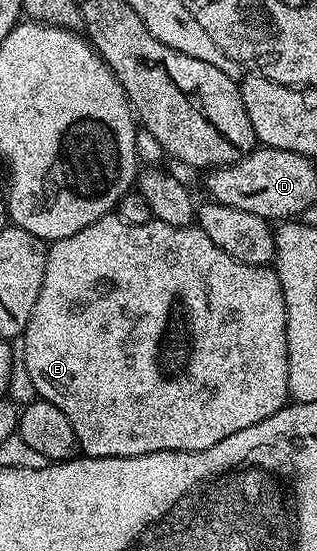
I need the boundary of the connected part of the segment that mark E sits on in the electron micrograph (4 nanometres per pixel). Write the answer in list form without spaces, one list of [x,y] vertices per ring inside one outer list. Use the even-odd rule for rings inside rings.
[[[107,216],[99,218],[97,222],[72,236],[61,238],[59,242],[53,243],[47,249],[46,267],[44,268],[44,280],[40,288],[40,296],[36,300],[36,308],[32,308],[32,316],[26,325],[26,332],[20,338],[20,343],[22,342],[20,358],[21,361],[22,358],[26,361],[26,374],[30,377],[35,392],[38,393],[35,395],[41,401],[50,402],[56,408],[60,408],[60,412],[64,412],[64,416],[68,416],[68,424],[72,424],[72,432],[76,432],[78,449],[85,457],[131,458],[132,456],[144,456],[152,452],[168,452],[169,450],[203,450],[204,448],[212,448],[212,444],[220,444],[220,440],[232,436],[232,432],[244,432],[244,428],[252,428],[252,424],[260,424],[260,420],[268,420],[268,416],[280,412],[282,407],[287,405],[290,398],[290,385],[288,384],[288,364],[290,361],[286,355],[286,320],[286,305],[282,295],[282,285],[278,282],[277,273],[269,265],[249,266],[243,262],[238,262],[232,256],[228,256],[228,252],[224,252],[216,244],[212,244],[212,240],[208,240],[206,233],[199,230],[197,225],[194,224],[173,226],[172,224],[152,220],[148,224],[133,226],[132,224],[124,224],[117,216]]]

